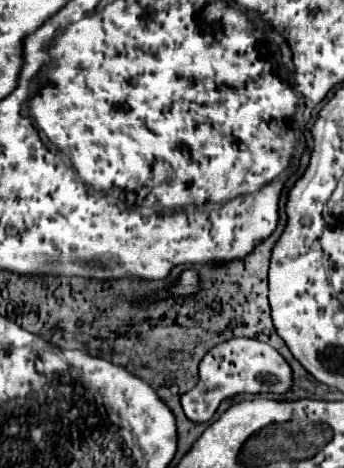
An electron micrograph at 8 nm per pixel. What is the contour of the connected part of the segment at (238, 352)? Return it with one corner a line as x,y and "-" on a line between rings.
236,337
230,341
224,341
222,345
216,345
210,349
204,359
200,361
200,381
198,385
182,395
182,409
186,417
196,423
206,423
204,419
210,419
220,401
238,395
238,393
274,393
284,395
292,389
292,369
284,361
284,357
264,341
248,339
248,337

